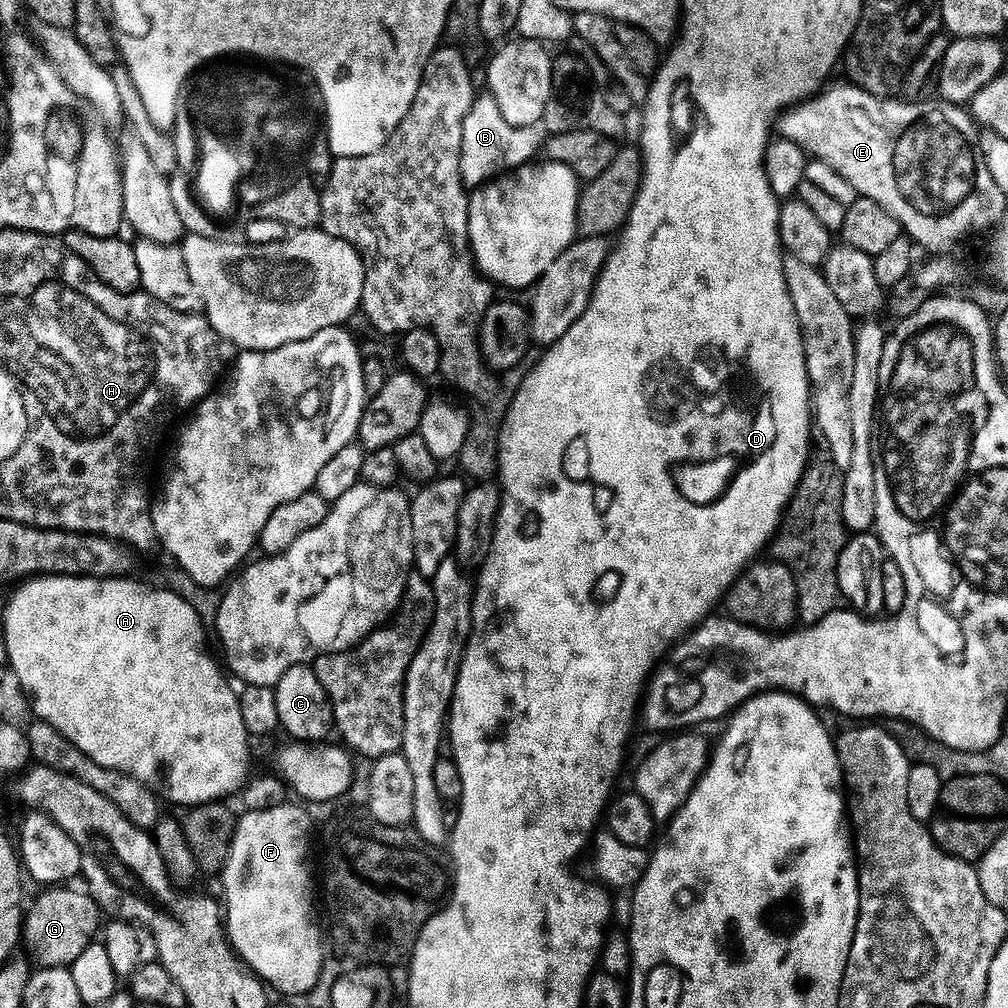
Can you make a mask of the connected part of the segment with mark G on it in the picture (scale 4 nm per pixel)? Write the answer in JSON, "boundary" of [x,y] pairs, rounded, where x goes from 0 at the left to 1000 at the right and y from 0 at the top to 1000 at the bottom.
{"boundary":[[[48,879],[43,882],[44,885],[32,898],[27,898],[26,904],[22,909],[22,937],[28,939],[27,947],[39,959],[62,959],[70,958],[73,950],[77,950],[77,946],[81,946],[81,942],[85,942],[85,938],[89,938],[97,929],[101,921],[101,902],[95,893],[87,888],[86,884],[79,885],[75,879]]]}

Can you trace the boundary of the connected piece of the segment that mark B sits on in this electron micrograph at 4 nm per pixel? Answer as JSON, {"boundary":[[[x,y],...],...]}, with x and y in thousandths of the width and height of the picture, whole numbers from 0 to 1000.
{"boundary":[[[485,93],[473,94],[458,121],[458,153],[456,172],[461,185],[481,183],[489,175],[499,175],[509,167],[525,162],[538,147],[538,135],[531,126],[507,124],[498,117],[494,102]]]}

